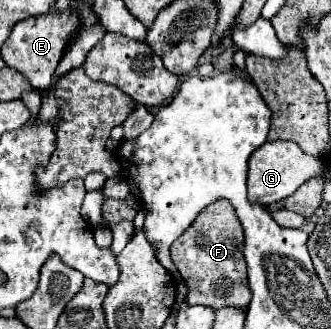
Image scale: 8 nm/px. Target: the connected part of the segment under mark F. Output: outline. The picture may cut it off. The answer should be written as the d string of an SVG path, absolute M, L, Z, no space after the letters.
M218 201L208 205L192 227L172 243L170 257L186 281L188 287L188 305L206 305L206 307L236 307L246 311L250 303L250 289L246 279L244 263L244 231L236 217L234 207L228 201Z

